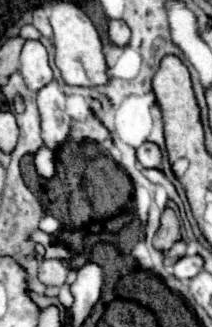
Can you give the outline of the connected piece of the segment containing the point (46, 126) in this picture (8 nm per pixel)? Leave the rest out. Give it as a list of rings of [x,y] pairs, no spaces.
[[[54,80],[42,90],[38,90],[38,110],[42,140],[54,152],[68,138],[72,120],[66,112],[66,96]]]

